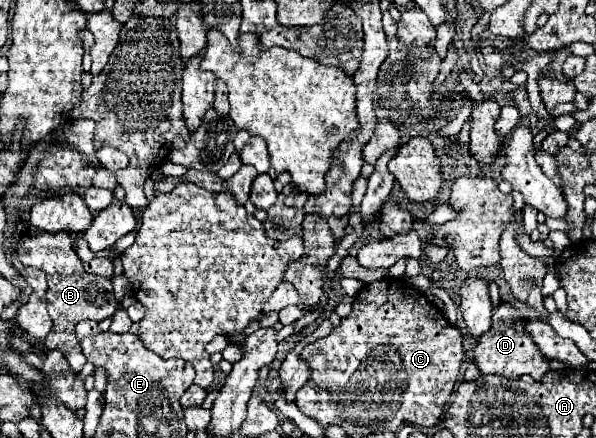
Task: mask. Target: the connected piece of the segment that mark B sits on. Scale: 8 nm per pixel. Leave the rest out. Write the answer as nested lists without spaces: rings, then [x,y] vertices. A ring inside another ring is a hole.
[[[41,233],[37,237],[25,239],[21,247],[17,249],[17,257],[23,265],[41,269],[47,275],[49,289],[47,289],[47,303],[49,303],[49,315],[53,319],[53,329],[45,337],[47,349],[59,349],[67,361],[71,363],[73,371],[81,371],[87,363],[79,339],[75,335],[75,325],[83,319],[109,319],[117,311],[117,299],[113,297],[111,279],[95,277],[85,273],[81,259],[77,257],[69,233]]]

